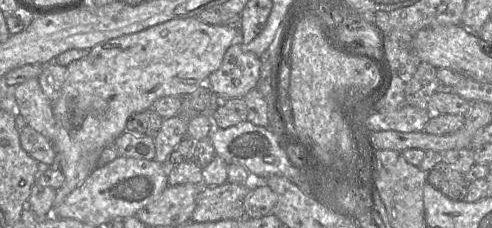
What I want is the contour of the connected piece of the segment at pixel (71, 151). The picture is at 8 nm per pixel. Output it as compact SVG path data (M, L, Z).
M196 16L173 19L143 31L124 35L115 39L100 43L90 49L90 52L84 58L71 62L67 66L67 75L65 82L61 88L58 99L53 102L53 115L55 118L55 137L53 139L53 146L58 154L58 167L63 173L65 180L63 185L56 190L54 199L54 208L60 206L66 197L79 187L89 174L97 167L99 157L102 151L112 143L126 130L126 123L128 118L137 112L147 110L151 107L153 102L164 96L182 96L194 92L200 86L206 84L208 77L215 72L222 64L224 55L227 49L236 42L237 30L231 25L211 25L200 21Z

